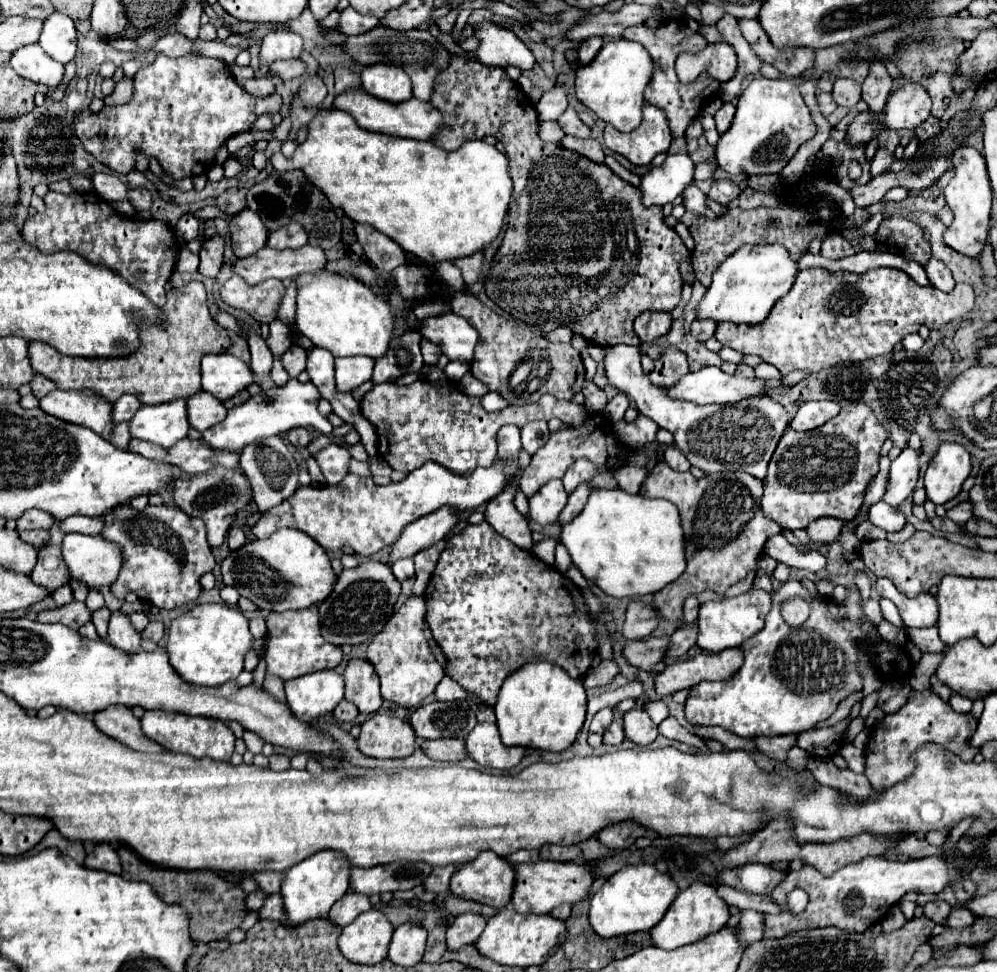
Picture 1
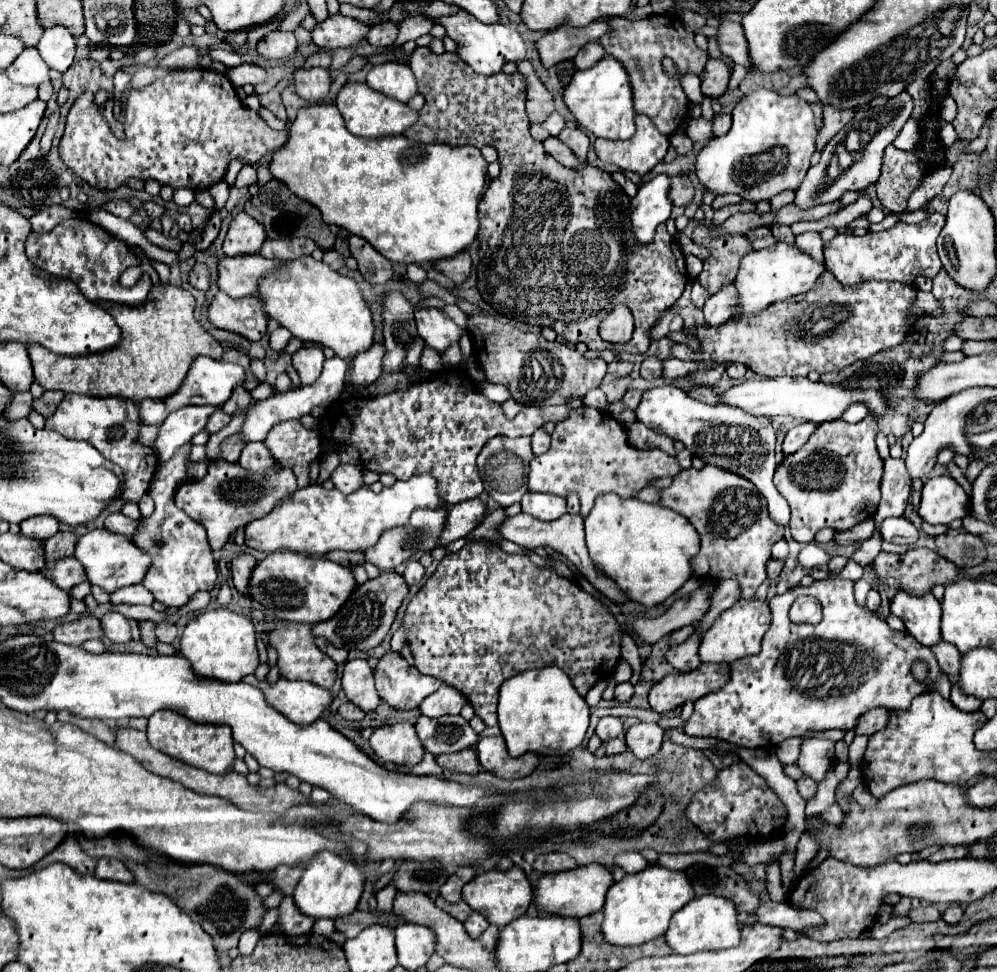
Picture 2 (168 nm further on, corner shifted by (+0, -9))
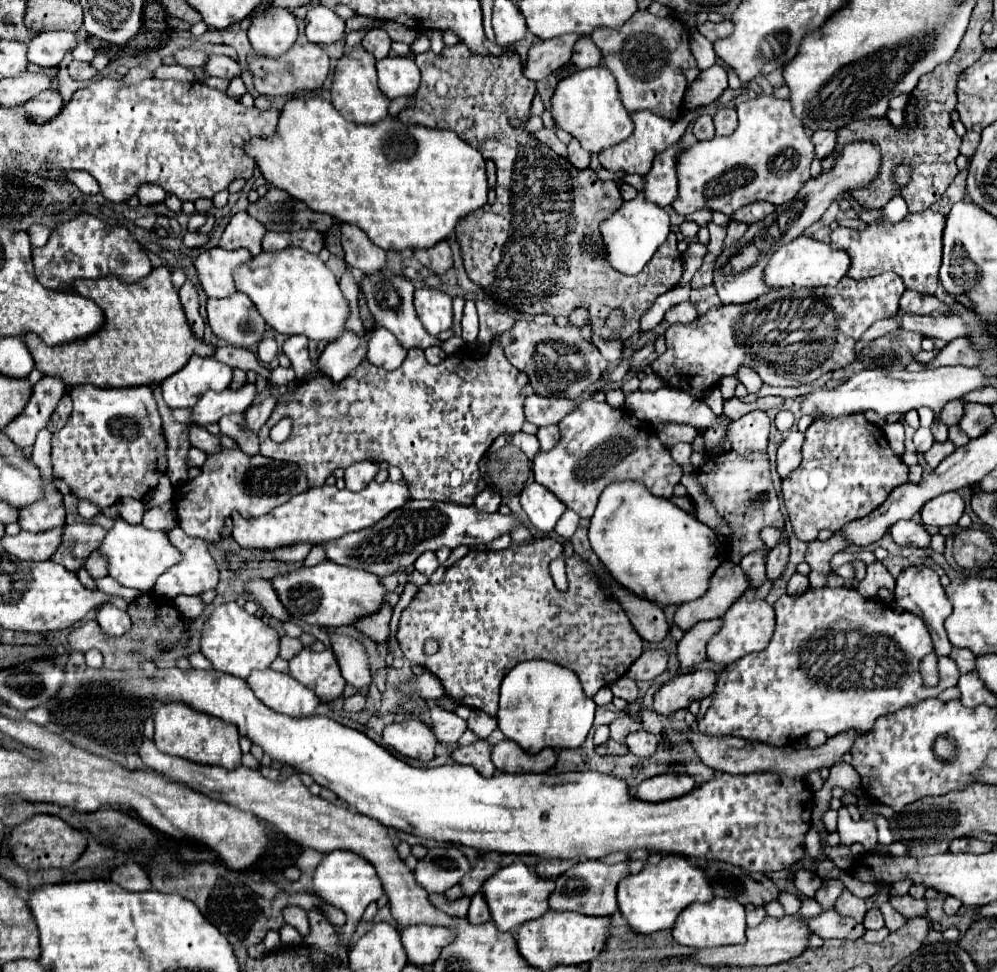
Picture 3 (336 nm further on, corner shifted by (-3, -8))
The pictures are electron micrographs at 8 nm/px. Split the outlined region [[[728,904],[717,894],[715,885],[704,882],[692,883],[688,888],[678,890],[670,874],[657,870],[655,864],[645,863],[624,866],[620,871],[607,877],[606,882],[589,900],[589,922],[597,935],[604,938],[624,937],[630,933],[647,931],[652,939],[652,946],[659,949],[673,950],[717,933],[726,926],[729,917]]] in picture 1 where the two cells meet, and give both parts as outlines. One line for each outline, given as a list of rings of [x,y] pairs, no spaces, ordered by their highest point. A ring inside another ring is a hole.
[[[653,863],[624,866],[612,877],[607,877],[606,882],[589,900],[590,926],[597,935],[604,938],[650,931],[662,920],[678,892],[670,874],[657,870]]]
[[[704,882],[692,883],[688,888],[679,890],[662,920],[647,931],[652,939],[652,946],[673,950],[696,943],[711,933],[717,933],[726,926],[731,916],[728,909],[728,904],[717,894],[715,885]]]

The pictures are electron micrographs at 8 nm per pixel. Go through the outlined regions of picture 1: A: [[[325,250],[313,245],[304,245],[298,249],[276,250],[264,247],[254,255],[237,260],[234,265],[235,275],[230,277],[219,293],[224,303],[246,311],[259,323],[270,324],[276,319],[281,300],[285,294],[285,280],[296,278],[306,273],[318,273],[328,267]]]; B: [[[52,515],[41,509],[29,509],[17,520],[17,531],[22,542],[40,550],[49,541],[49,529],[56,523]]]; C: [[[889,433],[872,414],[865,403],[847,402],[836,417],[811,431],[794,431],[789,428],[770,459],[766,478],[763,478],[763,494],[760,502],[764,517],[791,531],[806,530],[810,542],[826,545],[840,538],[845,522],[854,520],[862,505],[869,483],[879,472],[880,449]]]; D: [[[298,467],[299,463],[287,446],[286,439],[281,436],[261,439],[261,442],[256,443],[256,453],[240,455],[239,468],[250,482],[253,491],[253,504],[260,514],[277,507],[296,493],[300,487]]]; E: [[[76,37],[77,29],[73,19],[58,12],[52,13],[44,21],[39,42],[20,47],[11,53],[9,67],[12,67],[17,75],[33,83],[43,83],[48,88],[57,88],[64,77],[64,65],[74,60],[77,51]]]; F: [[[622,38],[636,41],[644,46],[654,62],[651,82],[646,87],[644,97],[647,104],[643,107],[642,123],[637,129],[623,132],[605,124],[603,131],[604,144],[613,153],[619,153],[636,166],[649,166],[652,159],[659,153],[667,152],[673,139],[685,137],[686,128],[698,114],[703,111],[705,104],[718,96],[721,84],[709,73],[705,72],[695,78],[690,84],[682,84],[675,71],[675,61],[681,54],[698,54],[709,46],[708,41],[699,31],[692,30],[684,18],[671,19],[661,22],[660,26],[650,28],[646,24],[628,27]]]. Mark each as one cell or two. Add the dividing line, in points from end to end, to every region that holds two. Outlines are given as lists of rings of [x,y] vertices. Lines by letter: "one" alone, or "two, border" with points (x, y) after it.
A: two, border (235, 274), (250, 284), (271, 277), (283, 283)
B: two, border (48, 530), (37, 528), (24, 529), (19, 532)
C: two, border (844, 522), (831, 516), (820, 516), (812, 520), (805, 528)
D: one
E: two, border (39, 42), (39, 46), (47, 54), (64, 64)
F: two, border (647, 104), (655, 104), (663, 110), (667, 118), (670, 135), (673, 138)

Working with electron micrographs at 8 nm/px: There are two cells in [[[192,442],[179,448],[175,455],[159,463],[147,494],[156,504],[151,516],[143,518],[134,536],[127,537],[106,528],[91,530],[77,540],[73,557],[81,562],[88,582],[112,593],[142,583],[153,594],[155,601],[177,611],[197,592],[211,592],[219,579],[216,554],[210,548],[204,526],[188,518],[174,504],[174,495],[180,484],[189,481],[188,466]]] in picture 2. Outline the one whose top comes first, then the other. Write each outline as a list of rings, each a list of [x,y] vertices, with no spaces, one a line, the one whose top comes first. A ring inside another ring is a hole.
[[[192,442],[179,448],[175,455],[159,463],[156,474],[150,482],[147,494],[156,504],[151,516],[143,518],[141,526],[131,539],[136,546],[152,557],[150,568],[141,582],[153,594],[155,601],[167,606],[168,611],[177,611],[185,606],[197,592],[211,592],[219,579],[216,554],[210,548],[204,526],[188,518],[183,510],[174,504],[174,495],[180,484],[189,481],[188,466]]]
[[[106,528],[91,530],[77,540],[73,557],[81,562],[88,582],[112,593],[116,590],[140,584],[150,568],[152,557],[136,546],[131,537],[117,535]]]

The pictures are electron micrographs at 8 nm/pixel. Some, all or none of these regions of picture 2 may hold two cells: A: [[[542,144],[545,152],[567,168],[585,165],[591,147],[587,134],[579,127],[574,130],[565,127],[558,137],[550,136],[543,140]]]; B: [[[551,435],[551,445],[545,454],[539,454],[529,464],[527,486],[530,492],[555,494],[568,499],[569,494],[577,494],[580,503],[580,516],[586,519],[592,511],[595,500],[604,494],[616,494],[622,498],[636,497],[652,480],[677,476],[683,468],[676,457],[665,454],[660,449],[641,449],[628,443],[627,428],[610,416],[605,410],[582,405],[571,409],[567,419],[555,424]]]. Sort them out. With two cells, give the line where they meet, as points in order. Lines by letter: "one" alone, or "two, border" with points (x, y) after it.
A: two, border (556, 137), (580, 160), (586, 161)
B: one

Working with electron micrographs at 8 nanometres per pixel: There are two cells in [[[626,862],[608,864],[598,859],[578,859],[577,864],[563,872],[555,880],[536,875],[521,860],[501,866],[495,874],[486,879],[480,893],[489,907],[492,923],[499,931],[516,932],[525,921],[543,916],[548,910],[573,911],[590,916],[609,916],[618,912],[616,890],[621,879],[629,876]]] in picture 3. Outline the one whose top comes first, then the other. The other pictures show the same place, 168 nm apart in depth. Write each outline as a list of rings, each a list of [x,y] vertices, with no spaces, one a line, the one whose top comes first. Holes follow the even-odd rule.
[[[578,859],[571,869],[556,877],[555,889],[549,895],[550,910],[573,911],[590,916],[609,916],[618,912],[616,890],[621,879],[629,876],[626,862],[608,864],[598,859]]]
[[[518,859],[511,865],[501,866],[495,874],[486,879],[480,893],[489,907],[492,923],[495,923],[499,931],[515,933],[525,921],[537,919],[550,910],[548,900],[554,889],[554,880],[538,877],[533,869]]]

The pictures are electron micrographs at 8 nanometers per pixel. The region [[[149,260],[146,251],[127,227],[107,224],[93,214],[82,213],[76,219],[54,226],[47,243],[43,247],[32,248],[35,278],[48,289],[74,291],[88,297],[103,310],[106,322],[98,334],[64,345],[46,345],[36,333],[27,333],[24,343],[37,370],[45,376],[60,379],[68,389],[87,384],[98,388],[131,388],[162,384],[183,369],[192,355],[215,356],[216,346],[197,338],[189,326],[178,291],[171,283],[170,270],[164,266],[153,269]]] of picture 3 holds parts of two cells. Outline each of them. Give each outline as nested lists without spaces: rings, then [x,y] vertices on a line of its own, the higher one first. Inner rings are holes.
[[[87,213],[54,226],[47,243],[32,248],[35,278],[48,289],[64,292],[72,292],[74,282],[78,281],[117,278],[122,283],[140,283],[153,271],[149,260],[127,227],[107,224],[98,216]]]
[[[160,266],[154,268],[150,276],[142,279],[140,283],[122,283],[117,278],[74,282],[73,291],[76,294],[88,297],[103,310],[105,325],[98,334],[90,338],[56,346],[46,345],[36,333],[27,333],[24,343],[31,352],[35,367],[45,376],[60,379],[68,389],[74,386],[87,386],[87,384],[98,388],[131,388],[162,384],[162,381],[175,376],[177,371],[183,369],[192,355],[215,356],[216,346],[213,343],[207,343],[202,338],[197,338],[193,333],[179,300],[178,291],[174,289],[171,281],[170,270]]]

